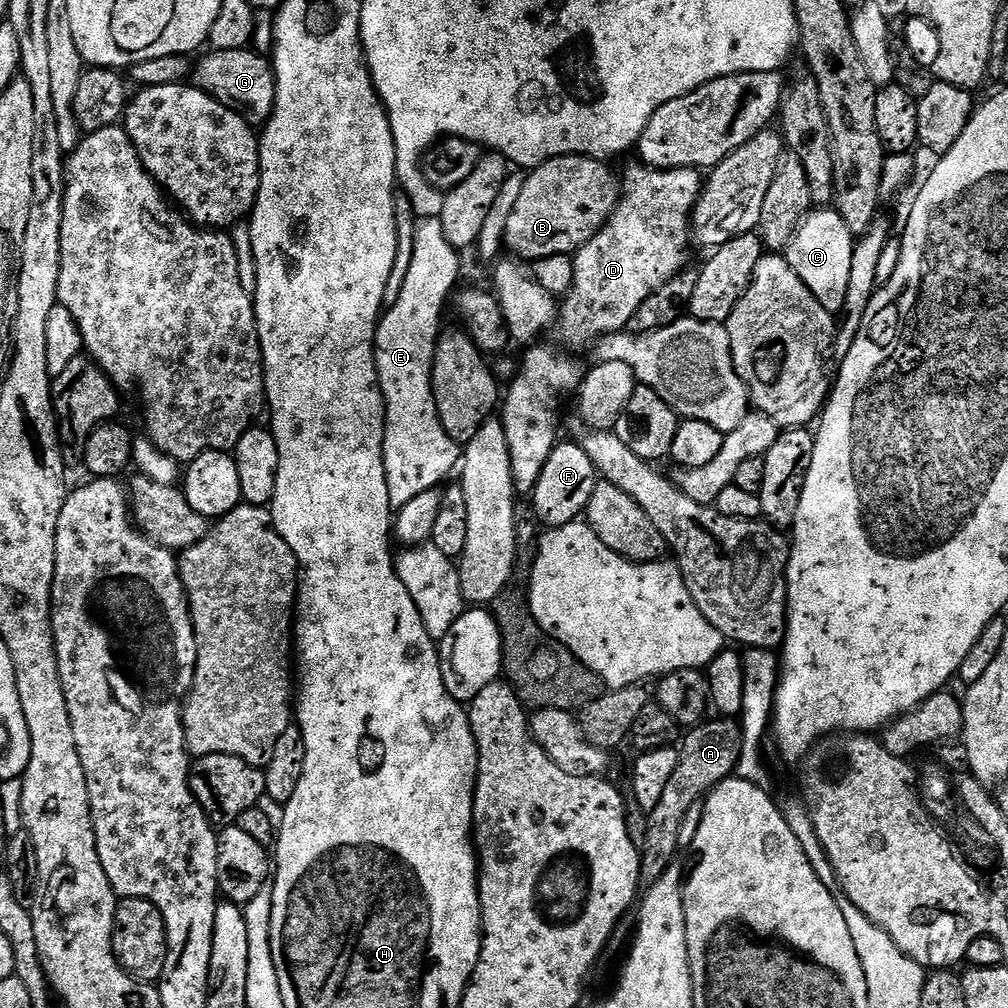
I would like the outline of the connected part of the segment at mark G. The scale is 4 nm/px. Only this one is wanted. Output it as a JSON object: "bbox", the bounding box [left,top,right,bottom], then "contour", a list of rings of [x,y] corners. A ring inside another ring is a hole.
{"bbox":[194,51,276,126],"contour":[[[209,51],[209,56],[202,57],[200,64],[198,60],[198,71],[194,80],[203,92],[232,108],[249,124],[263,126],[268,123],[273,110],[276,109],[276,74],[265,57],[263,60],[258,53],[252,51]]]}

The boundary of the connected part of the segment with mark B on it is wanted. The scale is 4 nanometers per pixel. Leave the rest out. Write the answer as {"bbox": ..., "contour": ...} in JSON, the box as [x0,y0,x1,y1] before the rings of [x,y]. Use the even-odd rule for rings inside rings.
{"bbox":[504,156,622,262],"contour":[[[556,156],[553,160],[544,160],[540,162],[540,165],[538,165],[532,173],[527,173],[526,190],[518,198],[517,204],[514,205],[514,214],[510,214],[510,222],[506,222],[504,244],[507,245],[507,247],[512,247],[522,259],[529,260],[529,262],[545,260],[547,256],[567,256],[569,254],[575,254],[582,245],[586,242],[590,242],[590,238],[594,238],[604,229],[604,224],[614,214],[614,210],[618,205],[620,205],[622,180],[617,173],[615,176],[615,174],[607,168],[608,166],[609,165],[605,163],[605,161],[595,160],[592,156]]]}

